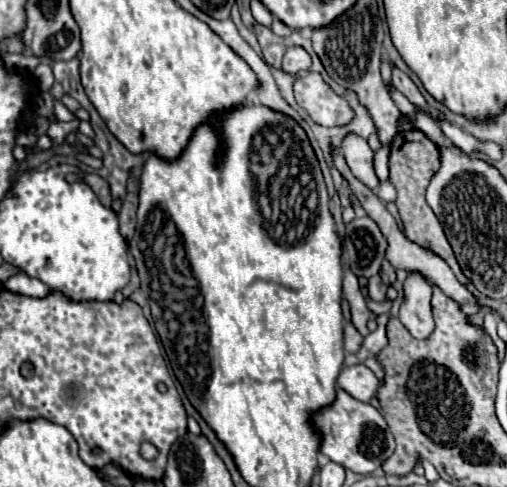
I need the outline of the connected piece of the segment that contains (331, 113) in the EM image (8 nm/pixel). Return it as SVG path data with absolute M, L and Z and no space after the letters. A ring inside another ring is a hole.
M308 72L296 80L294 96L298 106L320 126L344 126L352 120L352 110L346 100L334 94L316 72Z

